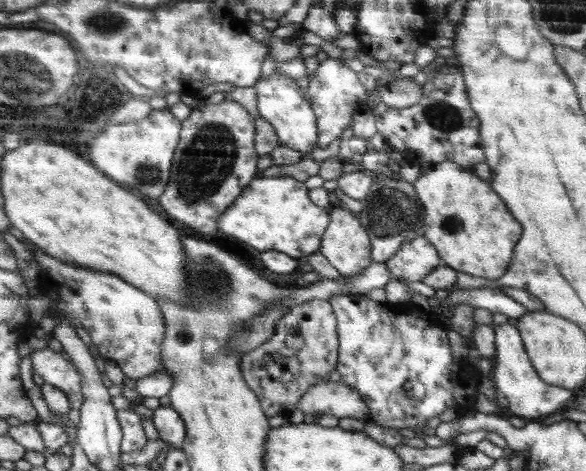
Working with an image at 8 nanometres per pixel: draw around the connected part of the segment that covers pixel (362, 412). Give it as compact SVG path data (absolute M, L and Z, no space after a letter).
M328 380L310 386L298 400L296 411L302 411L306 415L322 412L340 419L366 420L370 416L370 409L358 390L342 381Z

